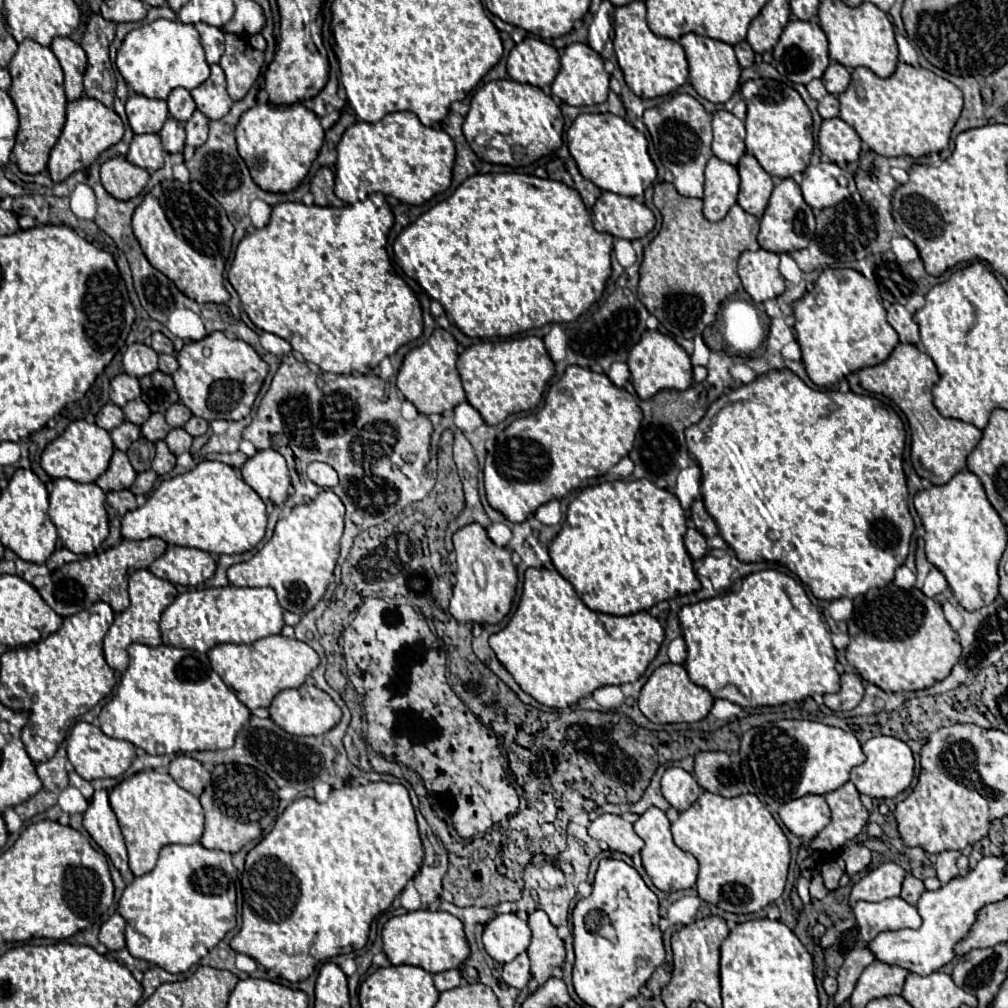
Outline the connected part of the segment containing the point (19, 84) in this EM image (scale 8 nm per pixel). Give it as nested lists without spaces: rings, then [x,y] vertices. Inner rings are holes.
[[[24,39],[18,45],[16,55],[12,57],[8,71],[12,75],[12,85],[8,93],[20,115],[20,127],[14,145],[16,165],[20,167],[22,173],[36,175],[46,169],[50,149],[58,141],[66,121],[66,95],[64,95],[62,67],[50,47],[44,47],[32,39]]]

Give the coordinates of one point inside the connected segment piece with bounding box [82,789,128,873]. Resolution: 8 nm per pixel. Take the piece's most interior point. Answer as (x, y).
(99, 820)

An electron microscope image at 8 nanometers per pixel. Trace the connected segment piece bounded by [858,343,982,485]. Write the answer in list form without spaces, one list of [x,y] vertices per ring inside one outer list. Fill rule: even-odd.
[[[898,343],[890,357],[878,365],[858,371],[860,385],[870,393],[882,393],[890,397],[904,413],[912,433],[912,465],[916,473],[934,485],[944,485],[958,471],[966,469],[966,457],[982,439],[982,431],[960,419],[946,419],[932,403],[932,385],[938,381],[934,361],[914,345]]]

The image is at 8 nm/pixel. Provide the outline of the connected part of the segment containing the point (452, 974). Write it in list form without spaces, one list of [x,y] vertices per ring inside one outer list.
[[[450,969],[450,971],[442,971],[434,975],[434,985],[438,991],[448,991],[454,989],[458,985],[462,985],[462,973],[458,969]]]

